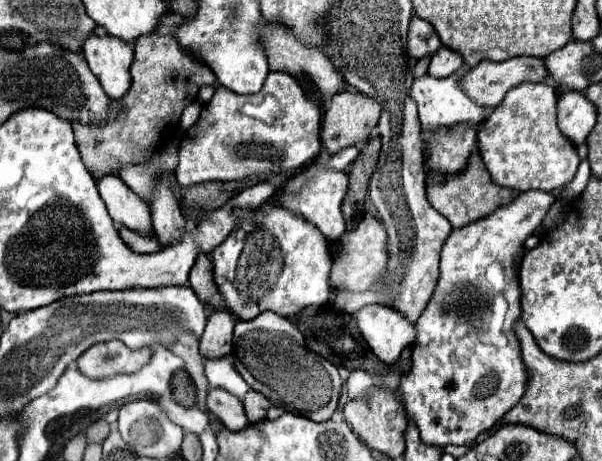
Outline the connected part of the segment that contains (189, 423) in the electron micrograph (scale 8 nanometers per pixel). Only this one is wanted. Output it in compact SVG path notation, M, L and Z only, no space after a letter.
M160 400L160 406L168 412L168 418L182 426L186 432L194 432L194 434L200 434L204 428L208 428L210 424L210 418L204 410L200 410L198 406L194 408L184 408L180 404L176 404L174 400Z

